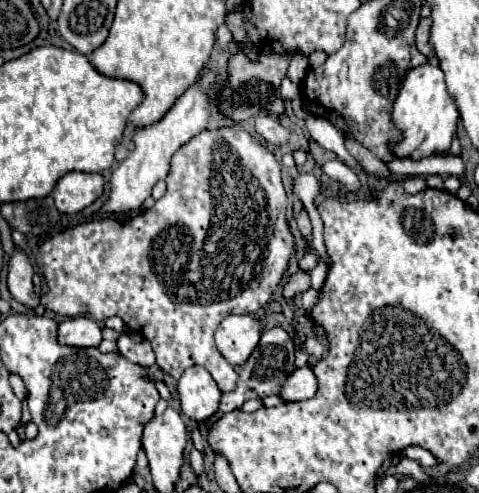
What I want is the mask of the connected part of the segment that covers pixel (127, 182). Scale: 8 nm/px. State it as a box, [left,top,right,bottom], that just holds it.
[104,72,214,212]

